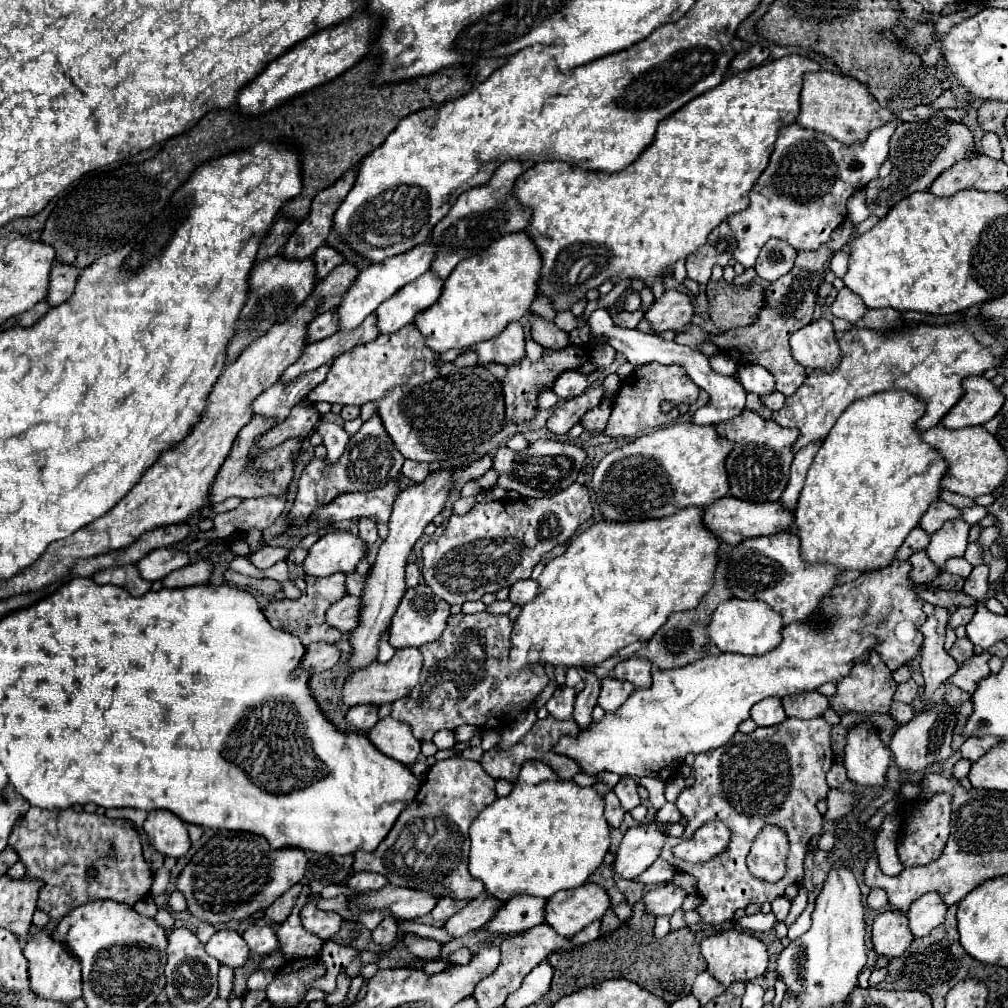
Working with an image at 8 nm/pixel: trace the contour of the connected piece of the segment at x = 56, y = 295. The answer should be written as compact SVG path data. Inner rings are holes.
M56 264L52 268L50 290L48 290L48 296L46 296L50 306L62 304L74 292L78 276L80 276L80 270L70 266L70 264Z

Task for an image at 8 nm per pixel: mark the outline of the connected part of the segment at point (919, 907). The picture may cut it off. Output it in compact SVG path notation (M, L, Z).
M936 892L922 894L916 902L912 902L910 910L906 912L912 934L918 938L928 936L936 926L944 922L946 910L948 906L942 902L942 898Z

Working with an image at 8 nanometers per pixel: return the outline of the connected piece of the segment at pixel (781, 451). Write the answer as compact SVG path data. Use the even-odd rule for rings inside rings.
M746 410L734 420L716 424L720 436L734 444L734 450L726 458L726 470L730 480L730 494L748 502L774 502L780 500L786 484L788 472L794 458L794 438L798 438L798 428L782 428L780 424L762 418L754 410Z

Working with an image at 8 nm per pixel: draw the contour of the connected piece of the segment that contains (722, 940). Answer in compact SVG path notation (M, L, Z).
M736 928L732 930L724 930L720 934L708 936L700 942L700 952L708 962L708 972L722 982L726 988L740 980L740 982L750 982L754 978L758 978L760 974L766 972L768 966L768 954L766 954L766 946L762 940L758 940L756 936L748 934L748 932L738 932Z

